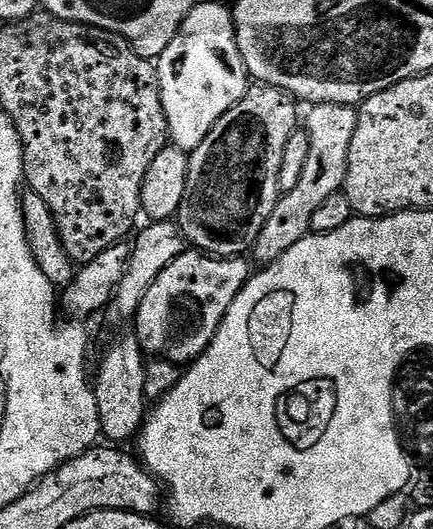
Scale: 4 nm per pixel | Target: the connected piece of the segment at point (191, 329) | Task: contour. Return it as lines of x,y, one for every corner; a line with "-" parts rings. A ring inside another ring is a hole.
186,250
181,253
179,258
172,260
172,262
161,271
159,278
155,278
155,282
151,282
151,290
147,290
147,294
143,294
143,302
137,308
137,315
135,317
137,329
135,329
135,335
138,342
141,343
142,352
148,354
150,357
169,360
171,363
180,366
188,366
192,364
194,360
198,360
207,350
209,343
215,338
215,334
219,330
219,326
223,322
223,318
227,314
231,302
240,294
241,287
249,281
251,267
249,268
250,261
248,259
246,260
247,261
245,261
245,258
218,258
200,250

